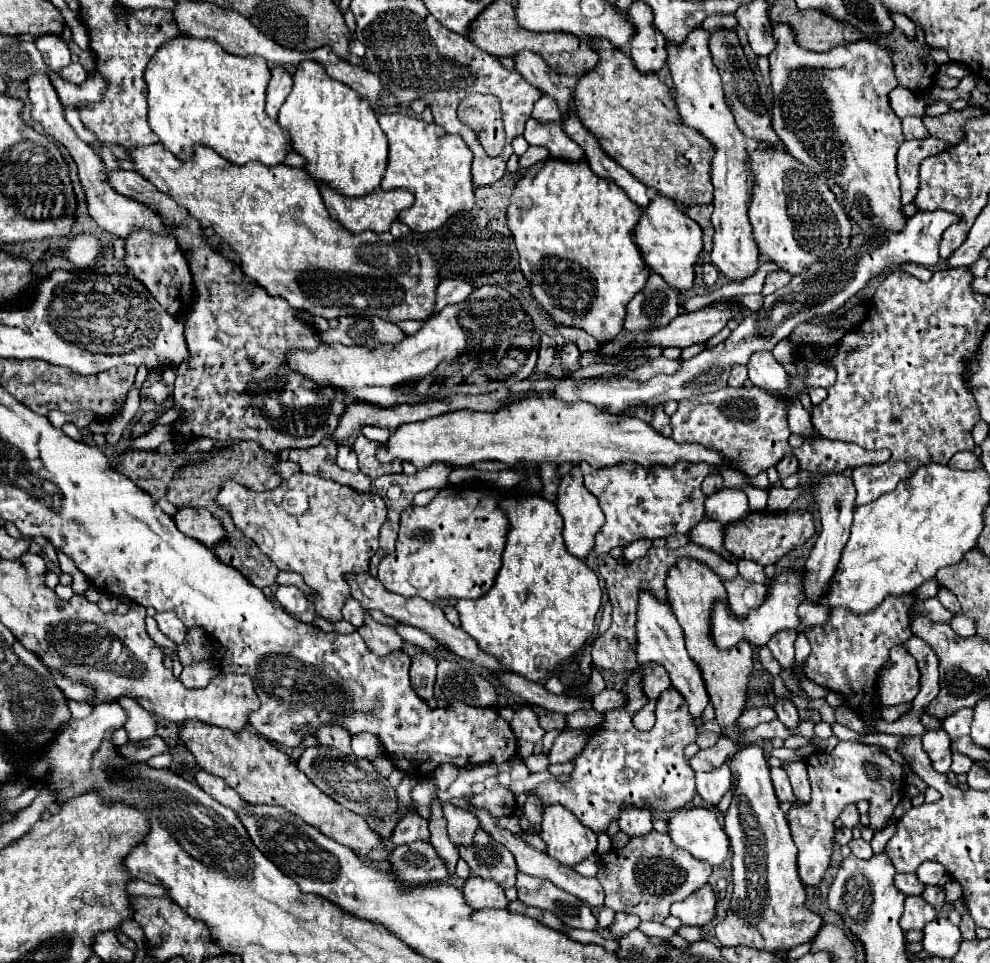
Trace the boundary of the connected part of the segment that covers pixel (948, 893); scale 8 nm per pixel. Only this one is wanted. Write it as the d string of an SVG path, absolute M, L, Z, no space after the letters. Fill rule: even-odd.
M954 879L947 881L947 883L943 886L943 889L945 891L945 901L947 903L951 904L955 900L962 897L962 887Z

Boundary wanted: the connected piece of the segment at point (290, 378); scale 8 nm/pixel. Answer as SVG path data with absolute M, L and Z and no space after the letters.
M113 169L107 171L107 183L117 193L159 209L173 219L177 227L171 233L185 251L191 251L189 267L199 299L185 317L189 359L177 367L173 385L175 405L185 409L173 423L177 437L209 437L221 443L227 439L255 439L267 451L277 453L279 449L313 447L323 437L333 435L345 411L343 397L335 395L331 387L317 389L313 381L301 379L285 363L289 349L315 349L319 345L317 329L301 323L287 301L271 297L255 281L245 277L237 265L215 253L201 237L199 221L191 219L181 205L159 193L139 173Z

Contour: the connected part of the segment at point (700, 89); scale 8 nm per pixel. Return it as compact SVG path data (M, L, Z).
M694 31L687 35L683 47L675 47L675 43L667 43L667 65L675 85L675 105L683 123L695 131L699 131L715 149L711 161L711 183L715 187L713 195L713 217L711 223L715 227L711 261L719 267L719 271L731 281L745 279L753 275L759 267L759 249L753 239L751 223L747 217L749 205L749 161L747 161L747 139L735 125L731 109L723 97L723 85L717 67L711 61L709 53L709 32Z

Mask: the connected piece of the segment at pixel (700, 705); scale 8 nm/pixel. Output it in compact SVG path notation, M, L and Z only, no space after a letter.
M643 591L639 597L639 613L637 613L637 641L639 641L639 649L637 649L637 661L639 663L649 663L655 661L659 665L663 665L669 671L671 683L673 687L685 697L687 705L689 705L689 713L699 719L703 715L703 709L707 707L709 699L707 699L707 689L701 677L699 667L695 665L695 661L689 657L687 649L685 649L685 639L683 639L683 631L675 619L675 615L669 611L667 605L659 603L651 593Z

